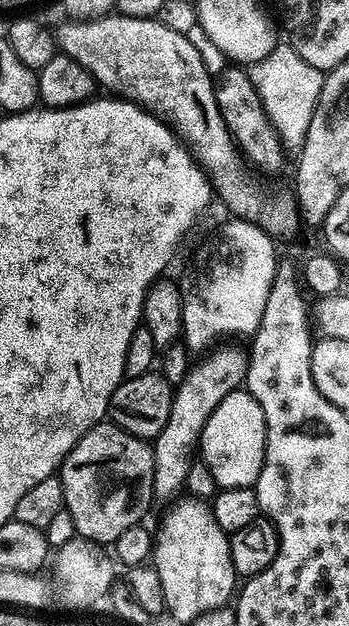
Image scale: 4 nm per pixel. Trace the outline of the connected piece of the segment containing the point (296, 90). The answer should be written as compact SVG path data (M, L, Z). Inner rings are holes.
M276 46L250 68L252 85L264 107L268 121L276 128L280 143L285 149L300 150L303 146L307 127L315 114L320 99L322 83L321 69L310 66L291 46Z

